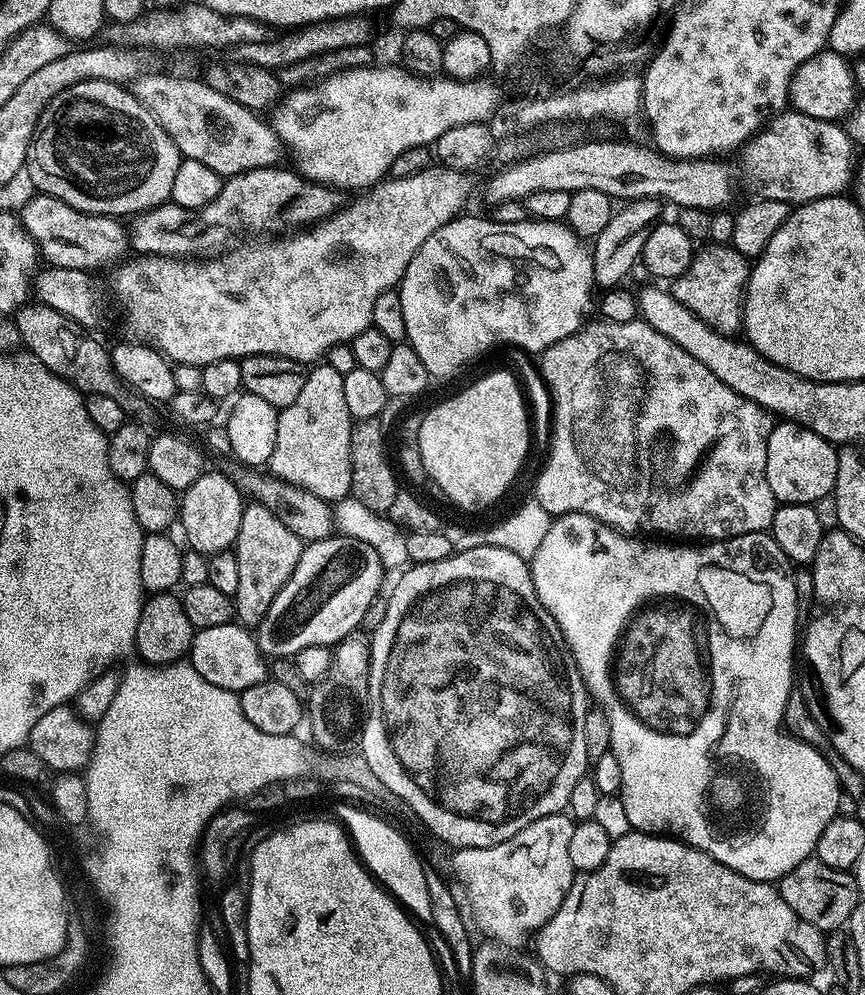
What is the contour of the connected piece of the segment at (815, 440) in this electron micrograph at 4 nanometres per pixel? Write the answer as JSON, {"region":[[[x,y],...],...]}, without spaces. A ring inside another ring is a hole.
{"region":[[[776,422],[772,425],[772,432],[766,442],[766,482],[770,482],[770,490],[774,490],[774,498],[780,504],[811,504],[819,505],[819,500],[824,500],[836,491],[838,478],[837,449],[814,430],[801,424],[791,422]]]}

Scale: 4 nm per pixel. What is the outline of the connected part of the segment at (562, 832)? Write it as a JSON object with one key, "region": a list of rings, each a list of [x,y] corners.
{"region":[[[557,814],[538,818],[538,822],[530,822],[526,830],[518,830],[514,838],[498,842],[498,846],[457,848],[451,853],[452,872],[456,875],[457,882],[464,887],[464,896],[468,899],[467,911],[470,916],[472,911],[477,926],[488,935],[485,937],[489,941],[501,946],[516,946],[519,940],[539,933],[541,926],[548,924],[550,918],[554,918],[574,879],[574,870],[570,866],[570,834],[573,831],[572,817],[567,814]]]}

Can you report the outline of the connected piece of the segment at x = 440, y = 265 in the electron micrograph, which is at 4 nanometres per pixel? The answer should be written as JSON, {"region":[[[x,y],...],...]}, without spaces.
{"region":[[[461,214],[455,220],[446,222],[446,226],[434,230],[434,234],[430,234],[430,238],[426,238],[426,242],[422,242],[418,254],[414,254],[414,258],[410,258],[410,266],[406,266],[404,276],[398,285],[402,298],[402,315],[406,317],[406,334],[408,335],[406,343],[416,351],[418,358],[422,358],[422,366],[426,366],[428,375],[432,378],[454,375],[459,368],[466,367],[471,360],[478,359],[483,352],[488,352],[491,348],[498,347],[499,344],[513,344],[511,346],[513,349],[523,350],[529,354],[545,352],[550,346],[554,346],[554,342],[567,336],[573,336],[585,323],[584,315],[587,314],[588,307],[591,304],[593,307],[594,304],[592,288],[595,289],[598,283],[595,280],[592,254],[586,246],[584,249],[585,241],[577,236],[567,223],[531,218],[522,222],[494,222],[487,215],[468,215]]]}

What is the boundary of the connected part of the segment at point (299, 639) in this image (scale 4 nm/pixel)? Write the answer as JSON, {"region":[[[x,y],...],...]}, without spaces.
{"region":[[[333,534],[324,540],[311,541],[301,551],[298,566],[294,566],[294,574],[290,574],[286,586],[282,586],[274,602],[270,602],[266,618],[262,618],[260,627],[255,629],[256,645],[265,657],[295,658],[298,650],[306,650],[306,646],[339,644],[345,636],[349,636],[363,625],[370,602],[381,595],[380,579],[384,575],[386,569],[377,552],[371,546],[366,546],[366,542],[358,542],[358,538]]]}

